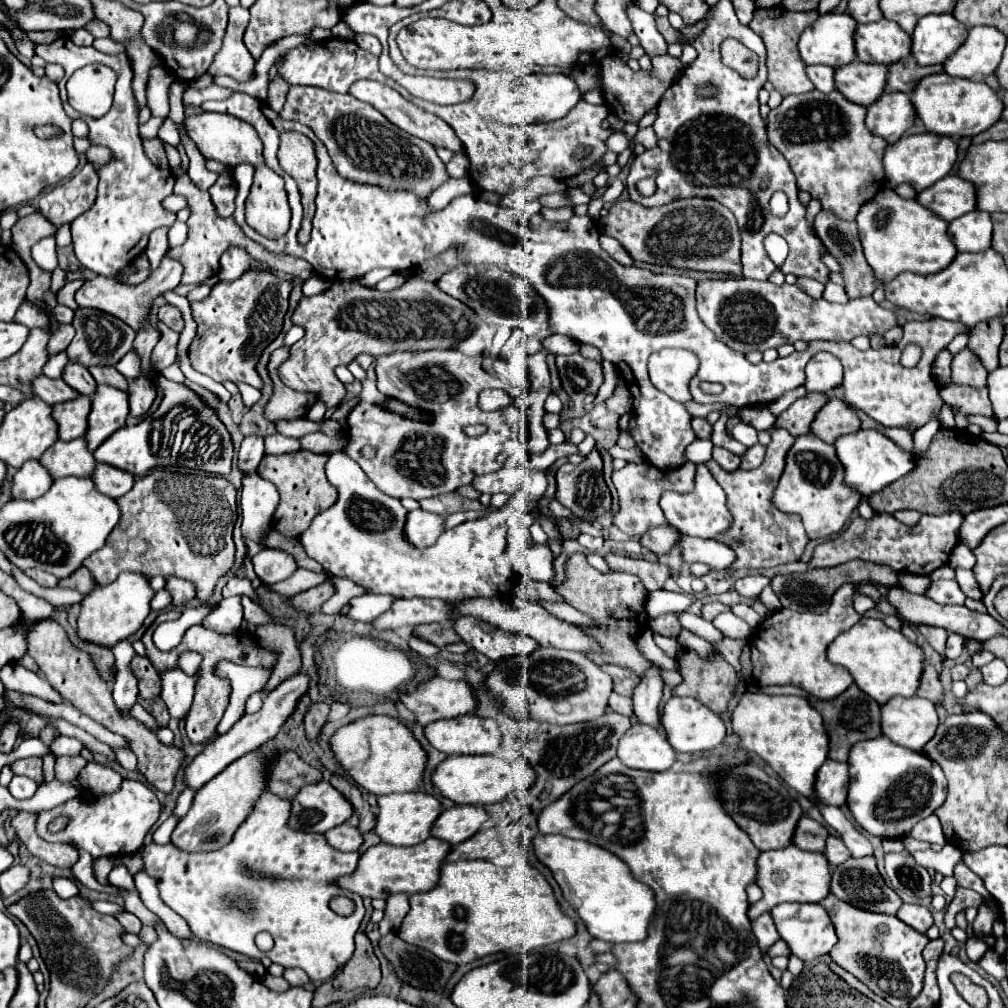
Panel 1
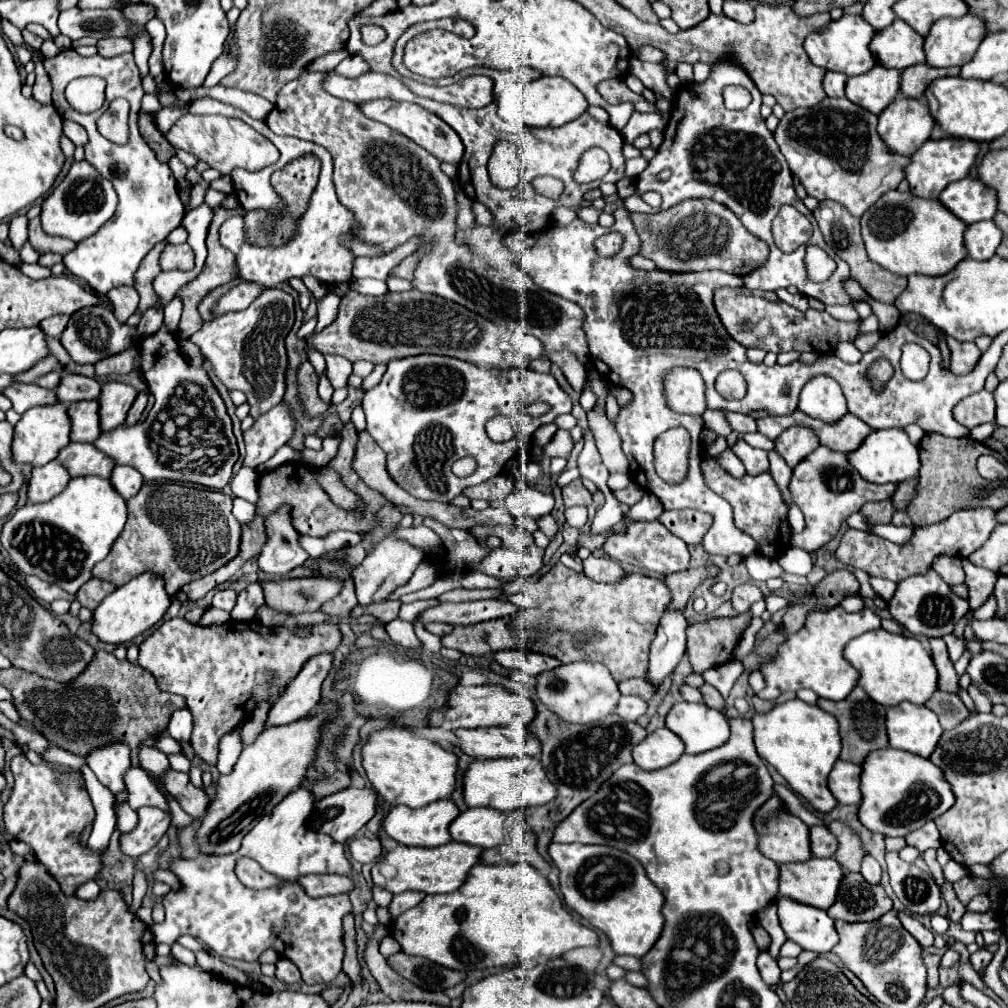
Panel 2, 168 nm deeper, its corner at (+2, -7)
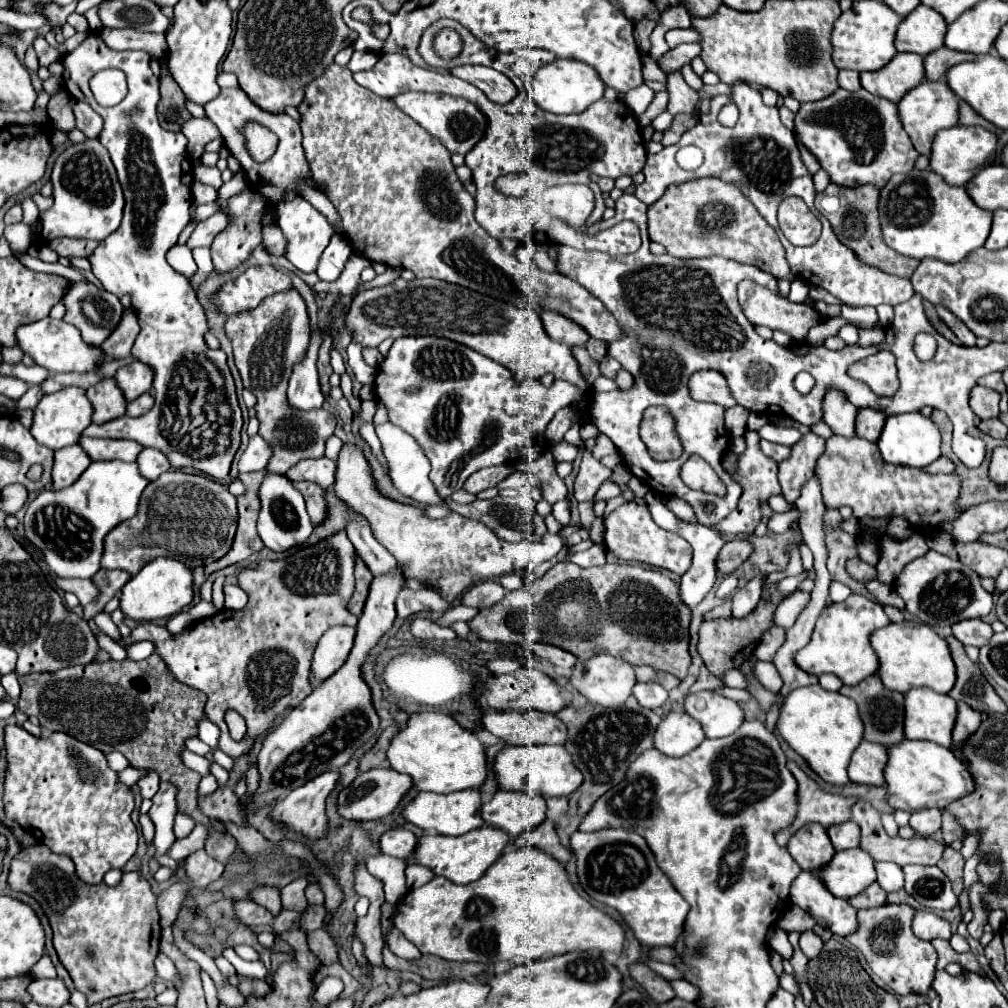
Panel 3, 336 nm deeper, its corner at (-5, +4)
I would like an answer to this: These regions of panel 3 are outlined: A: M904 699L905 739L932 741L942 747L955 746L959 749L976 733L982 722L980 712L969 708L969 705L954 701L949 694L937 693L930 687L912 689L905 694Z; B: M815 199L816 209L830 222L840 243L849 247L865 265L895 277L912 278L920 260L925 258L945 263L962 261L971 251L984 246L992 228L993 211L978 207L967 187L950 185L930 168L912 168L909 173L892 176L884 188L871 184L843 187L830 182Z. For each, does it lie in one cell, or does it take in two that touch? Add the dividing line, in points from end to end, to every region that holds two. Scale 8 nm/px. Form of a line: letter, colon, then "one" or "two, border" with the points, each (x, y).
A: two, border (957, 702), (957, 711), (952, 730), (953, 745)
B: two, border (881, 188), (877, 208), (883, 240), (905, 256), (912, 256), (919, 260)

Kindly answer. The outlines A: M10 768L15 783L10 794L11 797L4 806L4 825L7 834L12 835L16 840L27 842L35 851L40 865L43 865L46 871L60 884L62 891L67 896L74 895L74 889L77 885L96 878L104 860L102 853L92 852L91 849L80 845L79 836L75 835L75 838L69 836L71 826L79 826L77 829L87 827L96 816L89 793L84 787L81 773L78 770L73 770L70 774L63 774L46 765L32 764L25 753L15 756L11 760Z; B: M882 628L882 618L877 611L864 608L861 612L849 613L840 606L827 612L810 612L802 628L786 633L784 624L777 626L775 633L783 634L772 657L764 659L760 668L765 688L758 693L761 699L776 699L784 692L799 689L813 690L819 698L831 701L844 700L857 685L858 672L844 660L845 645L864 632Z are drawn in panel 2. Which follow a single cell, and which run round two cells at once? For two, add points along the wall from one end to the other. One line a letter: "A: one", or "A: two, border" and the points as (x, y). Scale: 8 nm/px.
A: one
B: one

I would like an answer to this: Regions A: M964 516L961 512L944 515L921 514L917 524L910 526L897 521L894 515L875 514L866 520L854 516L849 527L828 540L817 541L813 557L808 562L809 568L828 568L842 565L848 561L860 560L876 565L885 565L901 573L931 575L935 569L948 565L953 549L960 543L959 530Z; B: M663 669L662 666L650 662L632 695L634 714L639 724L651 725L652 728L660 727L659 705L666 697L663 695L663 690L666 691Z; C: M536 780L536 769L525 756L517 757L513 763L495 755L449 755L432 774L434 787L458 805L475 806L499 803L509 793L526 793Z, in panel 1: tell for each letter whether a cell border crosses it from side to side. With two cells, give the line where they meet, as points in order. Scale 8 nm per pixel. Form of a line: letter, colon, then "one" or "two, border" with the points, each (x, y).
A: one
B: one
C: one

